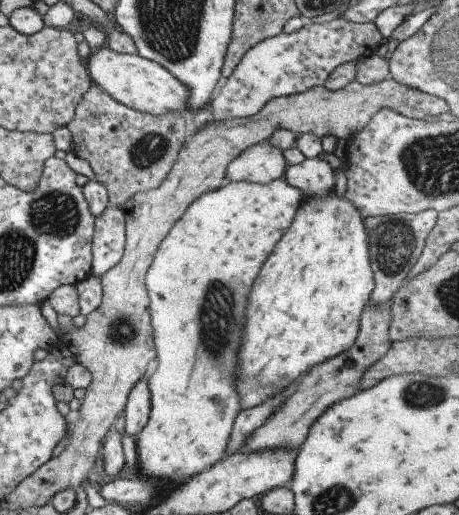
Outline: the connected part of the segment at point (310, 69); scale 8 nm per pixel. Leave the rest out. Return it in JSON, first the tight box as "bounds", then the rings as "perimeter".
{"bounds":[211,20,384,121],"perimeter":[[[332,20],[329,23],[310,23],[291,33],[281,32],[273,37],[261,40],[240,59],[234,70],[227,76],[227,82],[217,86],[211,101],[214,121],[240,119],[256,114],[274,97],[285,97],[312,87],[322,87],[326,77],[342,63],[354,63],[357,58],[376,52],[376,48],[384,41],[373,21],[351,23],[350,21]]]}

